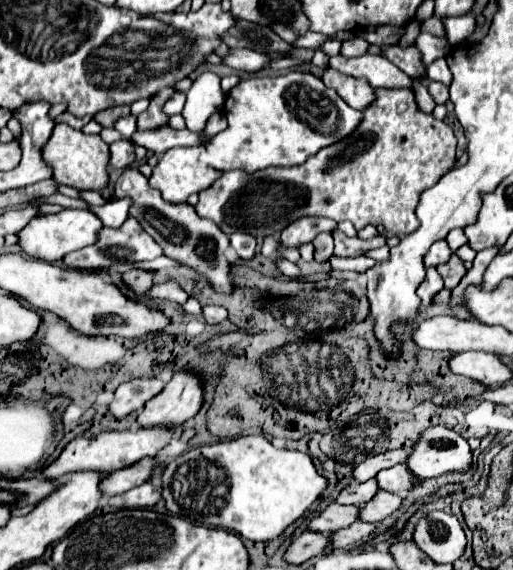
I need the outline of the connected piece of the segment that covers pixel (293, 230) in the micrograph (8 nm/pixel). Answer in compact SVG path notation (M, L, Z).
M299 218L281 232L281 246L299 248L305 242L311 242L317 234L331 232L335 228L337 228L337 224L329 218Z

